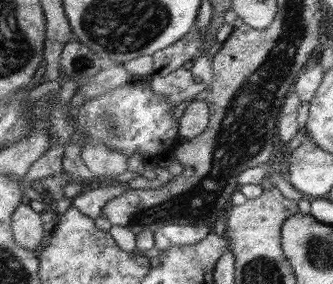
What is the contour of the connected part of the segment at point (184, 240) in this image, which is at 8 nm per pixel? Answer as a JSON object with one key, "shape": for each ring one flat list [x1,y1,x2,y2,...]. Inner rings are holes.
{"shape":[[168,224,154,232,155,249,165,251,175,245,197,244,211,231,212,229,205,225,193,227]]}

